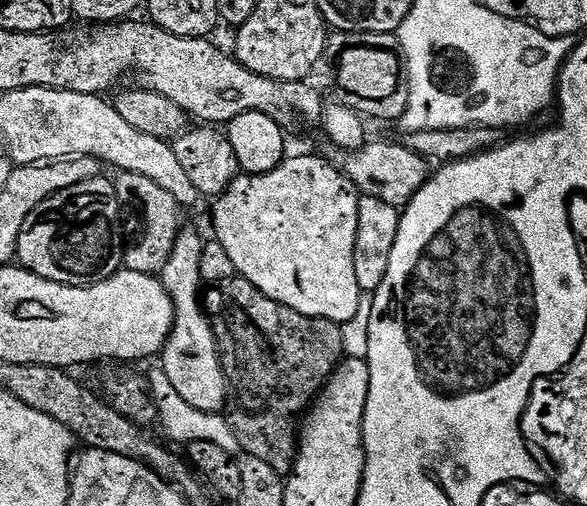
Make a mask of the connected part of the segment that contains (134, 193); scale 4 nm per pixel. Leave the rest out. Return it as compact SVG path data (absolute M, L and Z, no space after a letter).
M120 172L117 177L115 177L114 183L116 197L120 200L121 205L125 209L136 207L144 215L144 233L141 234L140 241L133 248L129 247L125 251L123 267L129 272L147 276L159 273L170 258L170 254L174 250L174 242L182 227L180 204L174 198L174 194L162 190L162 186L158 186L158 182L150 182L150 178L142 178L142 174Z

